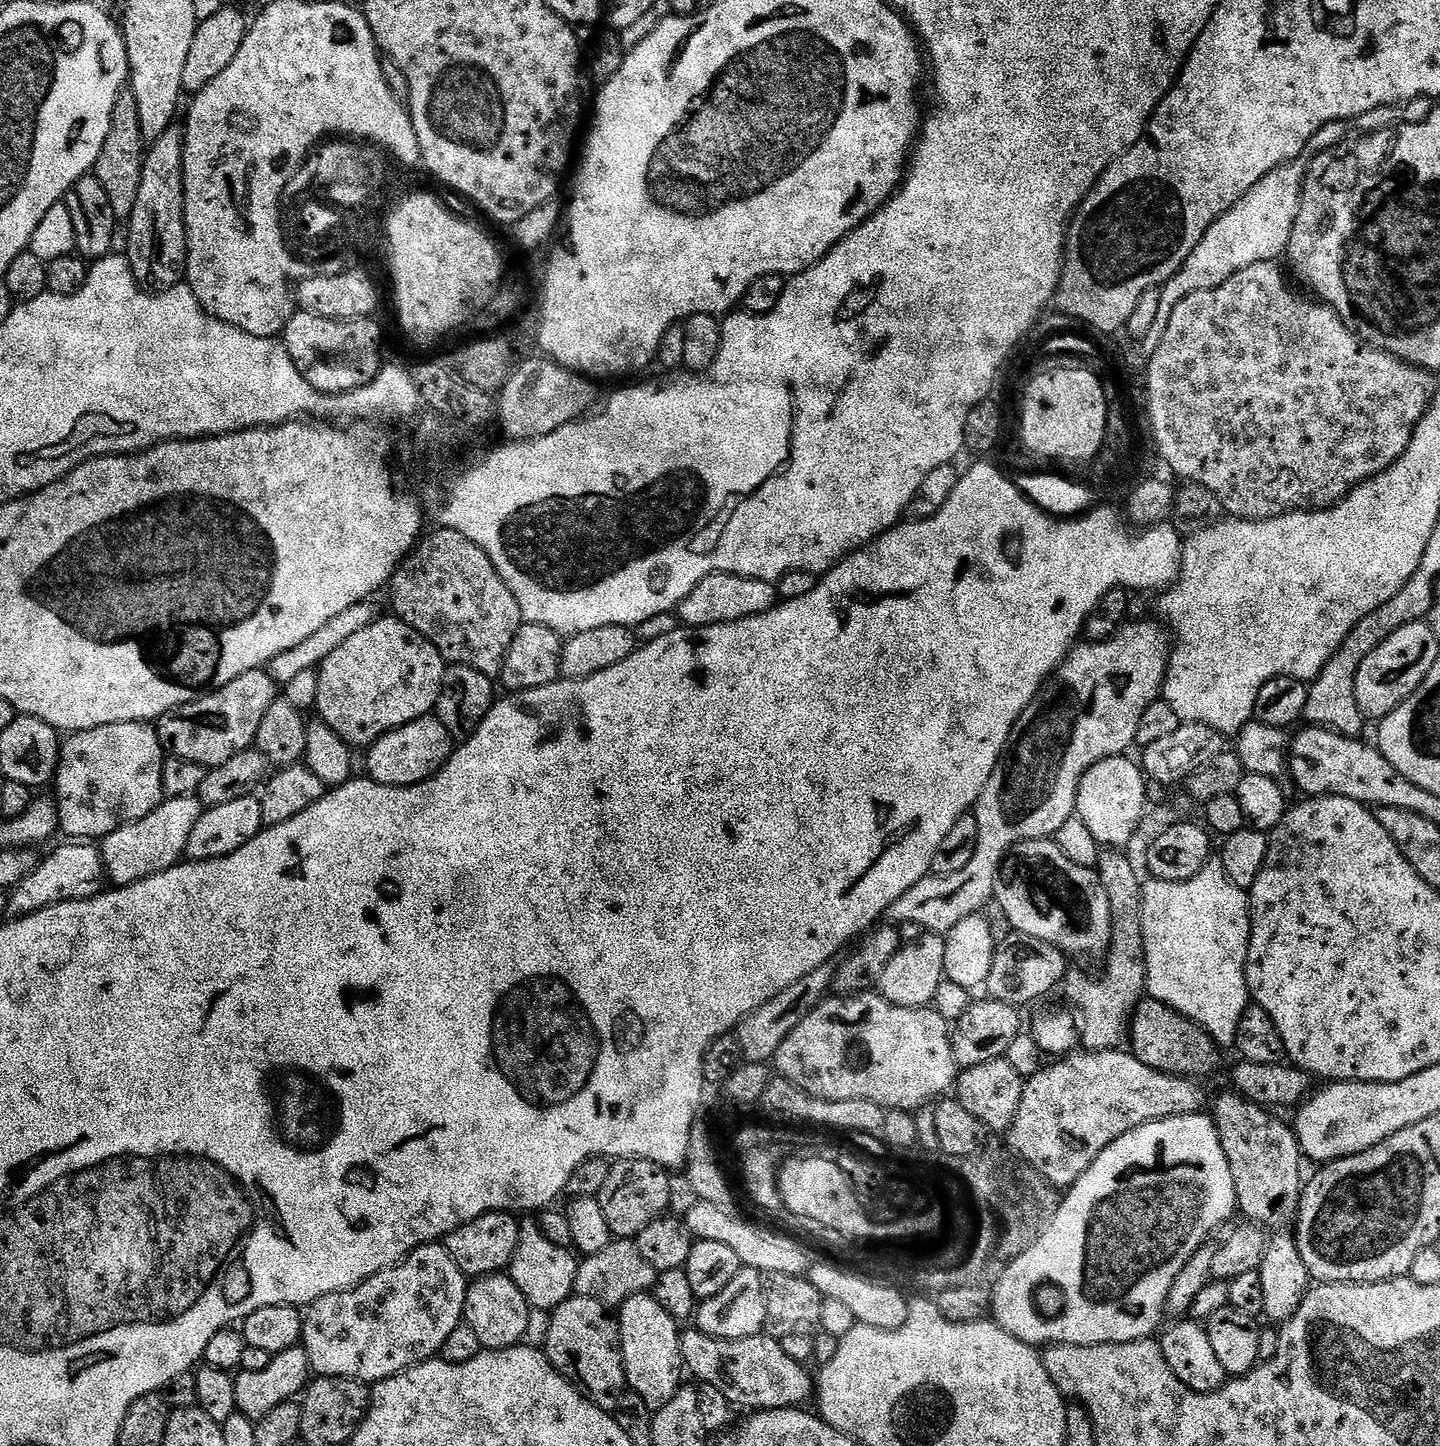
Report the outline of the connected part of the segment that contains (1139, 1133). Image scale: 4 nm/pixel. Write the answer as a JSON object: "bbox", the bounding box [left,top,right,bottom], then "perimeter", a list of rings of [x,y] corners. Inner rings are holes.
{"bbox":[990,1114,1238,1348],"perimeter":[[[1208,1114],[1195,1116],[1170,1116],[1149,1120],[1148,1123],[1123,1132],[1117,1140],[1111,1140],[1103,1145],[1096,1153],[1096,1159],[1082,1175],[1075,1177],[1071,1185],[1076,1192],[1069,1187],[1067,1193],[1071,1194],[1072,1200],[1068,1204],[1059,1201],[1064,1208],[1060,1216],[1056,1216],[1056,1224],[1040,1236],[1040,1244],[1028,1252],[1028,1256],[1018,1254],[1005,1266],[1004,1273],[994,1283],[992,1289],[992,1301],[990,1312],[995,1323],[1002,1330],[1006,1330],[1014,1338],[1033,1346],[1055,1346],[1058,1344],[1077,1344],[1079,1348],[1088,1348],[1092,1344],[1129,1344],[1135,1340],[1146,1340],[1155,1337],[1156,1327],[1160,1319],[1166,1316],[1168,1295],[1186,1262],[1194,1258],[1199,1248],[1209,1243],[1208,1239],[1231,1218],[1237,1215],[1238,1201],[1236,1198],[1236,1183],[1230,1170],[1230,1162],[1222,1150],[1220,1135],[1216,1129],[1216,1121]]]}

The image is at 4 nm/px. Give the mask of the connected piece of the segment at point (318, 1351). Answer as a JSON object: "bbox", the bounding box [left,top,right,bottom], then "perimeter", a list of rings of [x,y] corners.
{"bbox":[302,1243,469,1386],"perimeter":[[[443,1243],[421,1244],[394,1268],[387,1268],[364,1280],[349,1292],[335,1292],[318,1298],[304,1316],[302,1346],[308,1352],[311,1371],[316,1376],[341,1376],[375,1386],[415,1364],[431,1360],[464,1320],[469,1277],[464,1275]]]}

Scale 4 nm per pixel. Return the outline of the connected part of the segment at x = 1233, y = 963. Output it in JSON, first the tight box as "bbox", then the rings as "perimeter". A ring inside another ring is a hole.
{"bbox":[1140,879,1252,1049],"perimeter":[[[1149,879],[1141,887],[1140,914],[1144,935],[1144,962],[1147,967],[1146,988],[1153,997],[1162,997],[1163,1003],[1177,1014],[1207,1030],[1221,1049],[1231,1049],[1236,1043],[1235,1028],[1242,1022],[1244,1011],[1250,1007],[1246,969],[1252,917],[1250,908],[1218,908],[1215,903],[1216,896],[1212,896],[1212,892],[1204,892],[1204,896],[1196,900],[1196,892],[1184,886],[1184,880]]]}

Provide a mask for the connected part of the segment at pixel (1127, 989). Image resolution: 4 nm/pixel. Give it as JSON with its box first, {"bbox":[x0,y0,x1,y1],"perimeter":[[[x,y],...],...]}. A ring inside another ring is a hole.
{"bbox":[1056,967,1145,1051],"perimeter":[[[1069,967],[1057,985],[1056,994],[1074,1005],[1070,1015],[1081,1045],[1087,1051],[1111,1051],[1121,1045],[1119,1043],[1123,1036],[1125,1039],[1129,1018],[1141,1003],[1145,985],[1122,986],[1116,978],[1107,978],[1104,974],[1097,977],[1097,980],[1091,980],[1083,972],[1081,967]]]}

